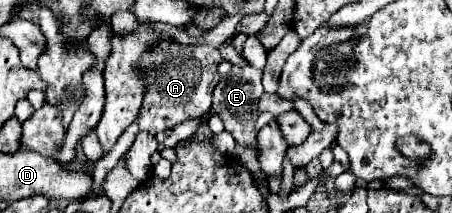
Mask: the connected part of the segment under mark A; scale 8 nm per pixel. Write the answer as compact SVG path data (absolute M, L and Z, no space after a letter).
M160 42L144 54L142 64L148 68L144 82L148 82L148 90L138 114L140 130L154 136L174 128L180 122L200 118L212 106L212 90L220 82L220 62L220 50L214 46L184 46L178 42Z

